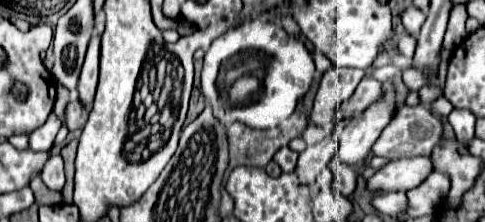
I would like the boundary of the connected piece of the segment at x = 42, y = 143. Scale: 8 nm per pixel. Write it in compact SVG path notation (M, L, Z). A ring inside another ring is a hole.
M50 114L50 118L40 128L36 128L34 132L28 134L30 148L48 152L52 148L52 144L54 144L54 138L56 138L58 130L60 130L60 120L54 114Z

